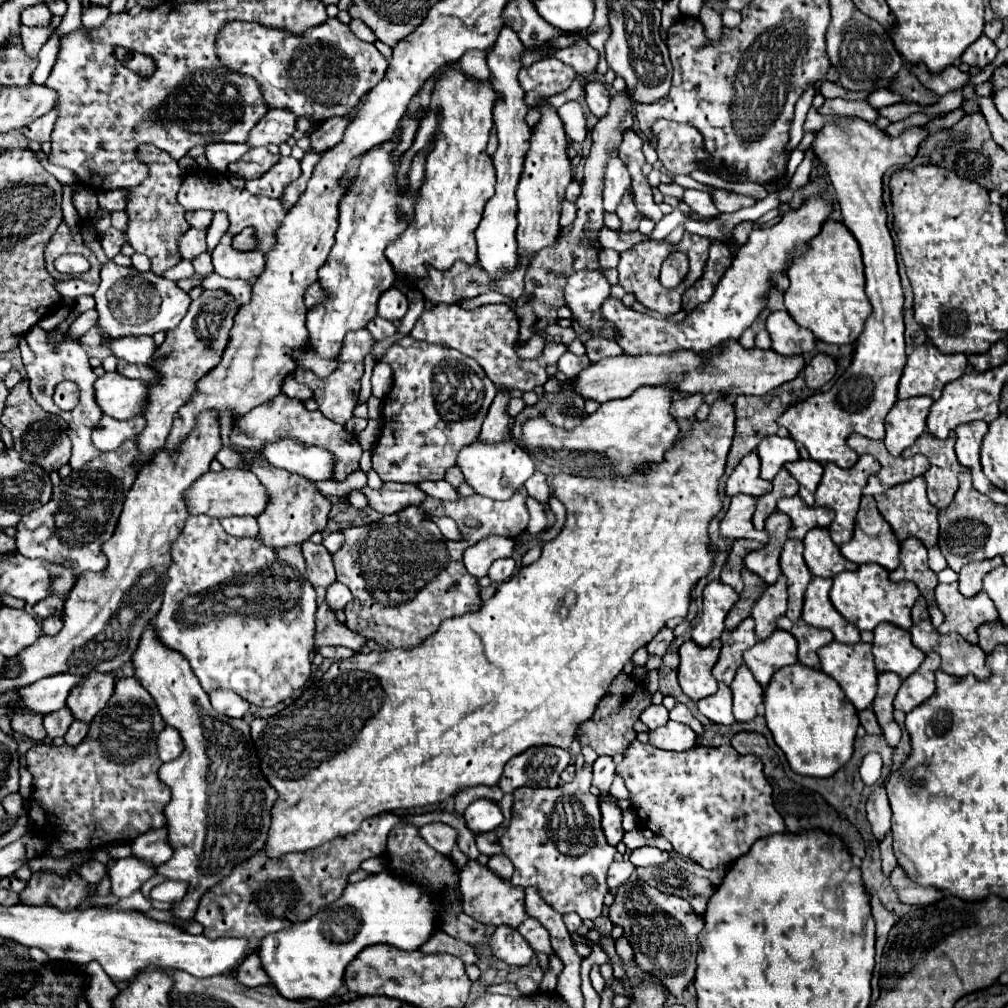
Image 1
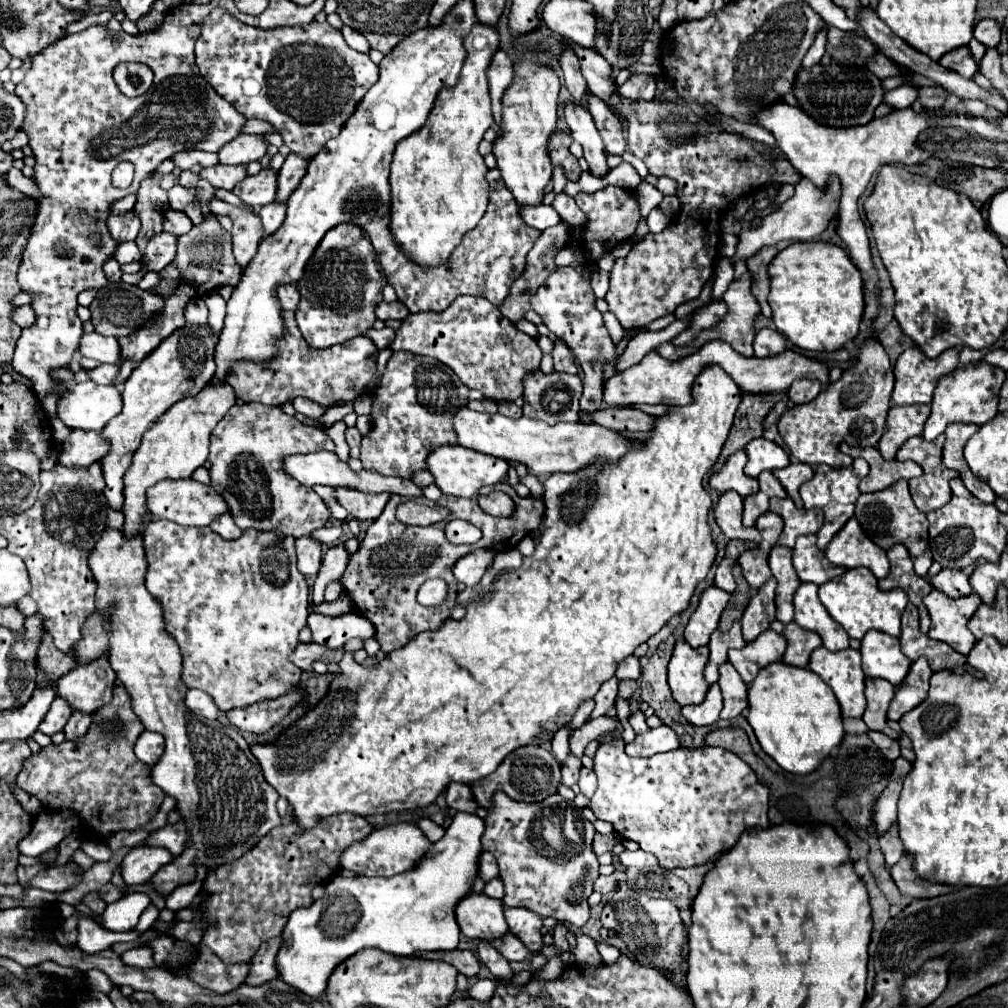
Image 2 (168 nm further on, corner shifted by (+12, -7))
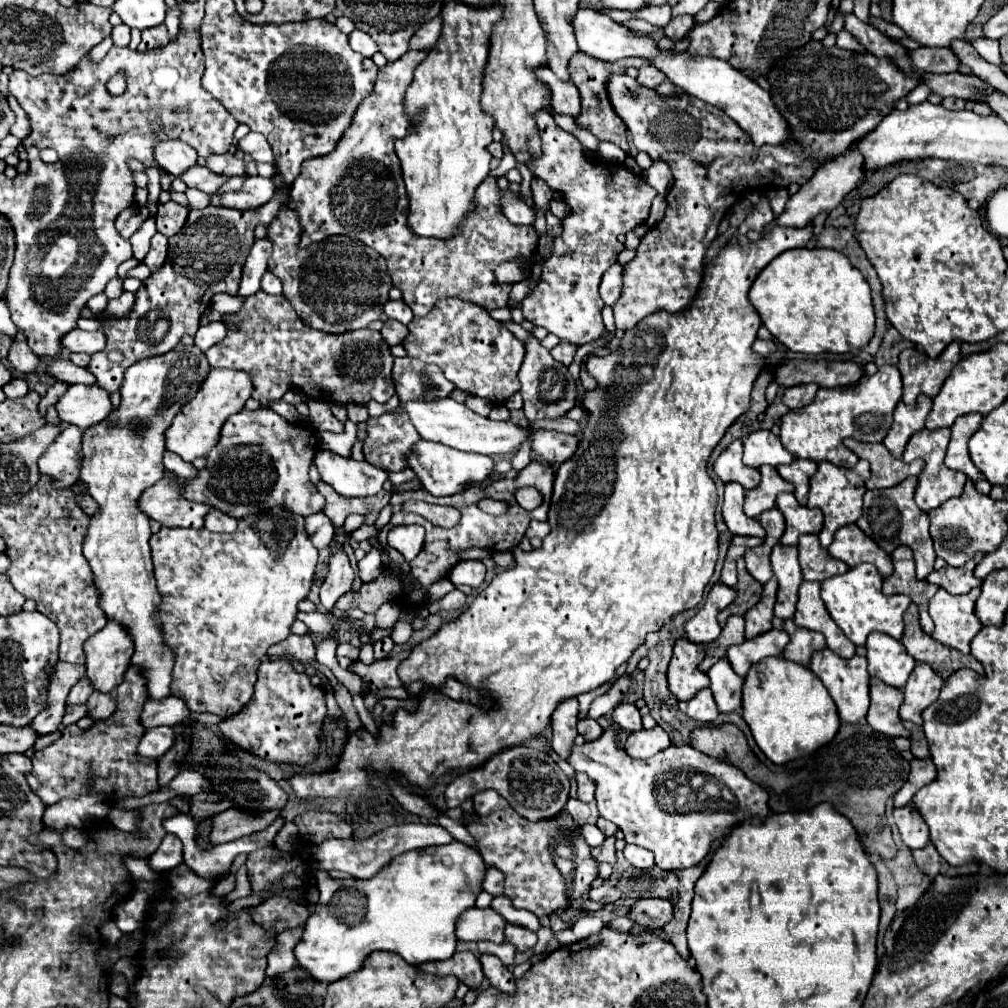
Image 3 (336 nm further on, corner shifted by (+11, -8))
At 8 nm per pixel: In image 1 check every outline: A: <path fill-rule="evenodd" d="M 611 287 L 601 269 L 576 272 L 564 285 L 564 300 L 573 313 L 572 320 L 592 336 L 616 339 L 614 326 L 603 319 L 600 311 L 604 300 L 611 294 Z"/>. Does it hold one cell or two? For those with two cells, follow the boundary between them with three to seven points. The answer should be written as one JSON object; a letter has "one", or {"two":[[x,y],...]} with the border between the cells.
{"A":"one"}

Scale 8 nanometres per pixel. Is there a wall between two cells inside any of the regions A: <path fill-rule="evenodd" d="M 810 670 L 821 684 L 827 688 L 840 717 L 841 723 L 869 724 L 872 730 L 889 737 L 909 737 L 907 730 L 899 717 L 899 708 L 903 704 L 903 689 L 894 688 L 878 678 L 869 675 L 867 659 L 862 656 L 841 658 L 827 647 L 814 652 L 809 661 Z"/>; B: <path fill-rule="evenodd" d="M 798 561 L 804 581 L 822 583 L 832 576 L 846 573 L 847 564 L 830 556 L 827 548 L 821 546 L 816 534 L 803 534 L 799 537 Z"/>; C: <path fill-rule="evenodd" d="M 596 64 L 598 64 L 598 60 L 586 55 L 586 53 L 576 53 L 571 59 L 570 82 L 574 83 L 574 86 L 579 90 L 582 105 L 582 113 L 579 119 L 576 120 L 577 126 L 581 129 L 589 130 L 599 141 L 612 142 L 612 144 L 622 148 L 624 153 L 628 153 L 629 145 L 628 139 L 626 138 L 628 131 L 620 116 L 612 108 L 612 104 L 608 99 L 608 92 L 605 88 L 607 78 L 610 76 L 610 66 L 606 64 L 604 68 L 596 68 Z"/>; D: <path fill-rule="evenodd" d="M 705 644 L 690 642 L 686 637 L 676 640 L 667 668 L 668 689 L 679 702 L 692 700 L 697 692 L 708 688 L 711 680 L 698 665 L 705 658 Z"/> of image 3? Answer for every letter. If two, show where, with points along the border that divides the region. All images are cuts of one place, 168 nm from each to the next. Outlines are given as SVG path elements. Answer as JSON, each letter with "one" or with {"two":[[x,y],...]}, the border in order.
{"A":{"two":[[871,677],[868,681],[868,695],[870,699],[866,715],[868,722]]},"B":"one","C":"one","D":"one"}

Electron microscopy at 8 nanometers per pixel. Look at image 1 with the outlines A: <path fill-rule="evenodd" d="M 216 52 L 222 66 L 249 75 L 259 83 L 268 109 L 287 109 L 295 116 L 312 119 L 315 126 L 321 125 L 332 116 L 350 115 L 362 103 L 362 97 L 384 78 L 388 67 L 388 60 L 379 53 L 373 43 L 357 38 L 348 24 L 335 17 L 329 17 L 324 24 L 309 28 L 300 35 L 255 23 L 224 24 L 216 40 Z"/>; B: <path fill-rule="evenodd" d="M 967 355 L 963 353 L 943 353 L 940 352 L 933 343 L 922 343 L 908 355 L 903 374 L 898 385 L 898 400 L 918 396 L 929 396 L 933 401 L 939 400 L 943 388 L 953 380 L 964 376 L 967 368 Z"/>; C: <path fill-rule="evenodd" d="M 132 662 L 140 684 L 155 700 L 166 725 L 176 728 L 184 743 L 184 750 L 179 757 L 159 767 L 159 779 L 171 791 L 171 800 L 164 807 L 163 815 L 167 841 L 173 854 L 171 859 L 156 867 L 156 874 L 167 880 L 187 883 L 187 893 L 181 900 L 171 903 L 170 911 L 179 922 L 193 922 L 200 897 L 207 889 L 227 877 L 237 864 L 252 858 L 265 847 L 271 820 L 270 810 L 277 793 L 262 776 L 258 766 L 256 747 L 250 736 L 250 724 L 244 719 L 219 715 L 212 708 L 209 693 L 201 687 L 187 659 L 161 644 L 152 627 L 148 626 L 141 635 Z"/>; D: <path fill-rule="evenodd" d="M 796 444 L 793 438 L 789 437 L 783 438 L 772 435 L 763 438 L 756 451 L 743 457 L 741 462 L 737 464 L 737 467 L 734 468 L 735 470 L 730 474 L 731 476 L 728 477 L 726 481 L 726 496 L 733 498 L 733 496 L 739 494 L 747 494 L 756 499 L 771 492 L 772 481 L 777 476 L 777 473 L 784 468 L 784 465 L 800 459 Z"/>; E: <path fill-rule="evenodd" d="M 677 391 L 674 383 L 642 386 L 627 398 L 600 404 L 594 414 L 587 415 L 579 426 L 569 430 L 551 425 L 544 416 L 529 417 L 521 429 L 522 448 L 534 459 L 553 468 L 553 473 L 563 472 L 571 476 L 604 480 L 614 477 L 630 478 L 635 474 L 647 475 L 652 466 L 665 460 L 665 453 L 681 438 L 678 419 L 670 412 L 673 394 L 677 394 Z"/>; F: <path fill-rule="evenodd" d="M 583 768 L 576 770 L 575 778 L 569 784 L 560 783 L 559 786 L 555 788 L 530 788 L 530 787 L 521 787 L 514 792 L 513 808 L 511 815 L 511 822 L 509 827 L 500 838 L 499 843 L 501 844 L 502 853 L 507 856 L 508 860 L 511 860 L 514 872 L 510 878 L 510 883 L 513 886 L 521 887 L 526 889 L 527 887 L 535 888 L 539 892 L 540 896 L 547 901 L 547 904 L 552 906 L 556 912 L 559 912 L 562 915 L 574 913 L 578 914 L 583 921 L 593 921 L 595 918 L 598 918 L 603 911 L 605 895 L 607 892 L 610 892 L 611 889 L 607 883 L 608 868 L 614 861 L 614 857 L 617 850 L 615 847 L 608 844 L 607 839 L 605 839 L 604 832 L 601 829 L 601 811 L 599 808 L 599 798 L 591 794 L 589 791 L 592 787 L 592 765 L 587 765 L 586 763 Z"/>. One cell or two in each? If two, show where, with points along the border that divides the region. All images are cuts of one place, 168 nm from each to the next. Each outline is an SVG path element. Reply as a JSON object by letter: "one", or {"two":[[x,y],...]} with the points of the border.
{"A":"one","B":"one","C":"one","D":{"two":[[755,451],[759,461],[759,474],[771,482]]},"E":"one","F":"one"}

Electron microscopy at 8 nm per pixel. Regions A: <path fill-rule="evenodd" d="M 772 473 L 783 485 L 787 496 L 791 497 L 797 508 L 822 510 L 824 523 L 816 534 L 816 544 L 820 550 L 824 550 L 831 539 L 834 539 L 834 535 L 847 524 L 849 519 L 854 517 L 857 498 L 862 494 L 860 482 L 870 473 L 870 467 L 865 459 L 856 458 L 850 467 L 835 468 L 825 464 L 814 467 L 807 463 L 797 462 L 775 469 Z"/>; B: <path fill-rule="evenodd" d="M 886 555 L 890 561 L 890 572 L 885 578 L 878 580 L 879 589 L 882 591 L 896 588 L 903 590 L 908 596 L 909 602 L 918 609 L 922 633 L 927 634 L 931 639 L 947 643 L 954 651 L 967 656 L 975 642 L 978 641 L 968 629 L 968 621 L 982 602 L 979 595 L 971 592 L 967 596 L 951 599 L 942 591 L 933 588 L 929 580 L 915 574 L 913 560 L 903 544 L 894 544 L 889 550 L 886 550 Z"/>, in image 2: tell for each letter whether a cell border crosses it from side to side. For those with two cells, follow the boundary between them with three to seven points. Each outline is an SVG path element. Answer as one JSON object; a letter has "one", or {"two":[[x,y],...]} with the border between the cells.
{"A":{"two":[[815,467],[812,476],[799,488],[799,496],[804,507]]},"B":{"two":[[933,589],[922,599],[929,616],[929,627],[926,633]]}}

